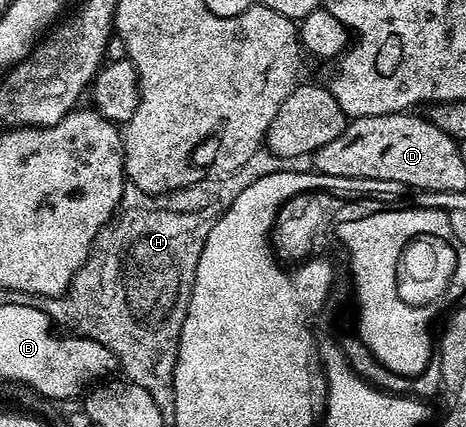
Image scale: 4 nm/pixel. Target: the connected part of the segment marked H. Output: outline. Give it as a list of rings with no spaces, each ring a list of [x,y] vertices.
[[[261,149],[237,171],[211,180],[212,207],[204,207],[201,211],[136,211],[133,215],[121,214],[113,218],[112,222],[107,223],[98,233],[88,260],[84,262],[82,269],[78,269],[68,290],[54,299],[44,299],[40,306],[53,324],[60,326],[61,323],[64,326],[61,328],[65,332],[81,339],[98,341],[98,345],[109,347],[118,360],[119,370],[121,372],[124,370],[123,378],[127,382],[156,389],[160,383],[159,375],[171,376],[173,369],[176,368],[176,354],[182,325],[188,316],[194,277],[198,269],[198,257],[202,257],[202,249],[206,245],[206,237],[210,237],[213,223],[224,216],[230,205],[234,205],[238,193],[254,185],[258,177],[266,177],[279,171],[311,171],[313,167],[312,155],[278,157],[270,150]]]

